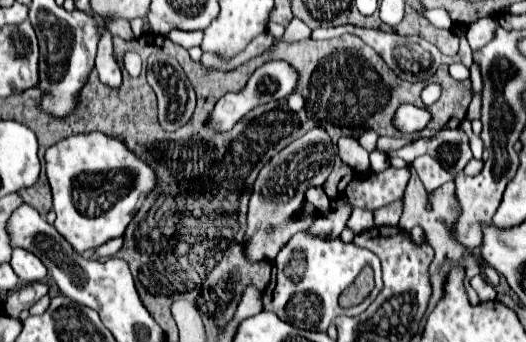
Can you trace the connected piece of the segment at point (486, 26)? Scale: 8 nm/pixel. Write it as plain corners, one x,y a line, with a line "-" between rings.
480,18
476,22
472,22
468,26
468,44
472,50
476,48
482,48
486,42
492,40
492,34
494,34
494,18

